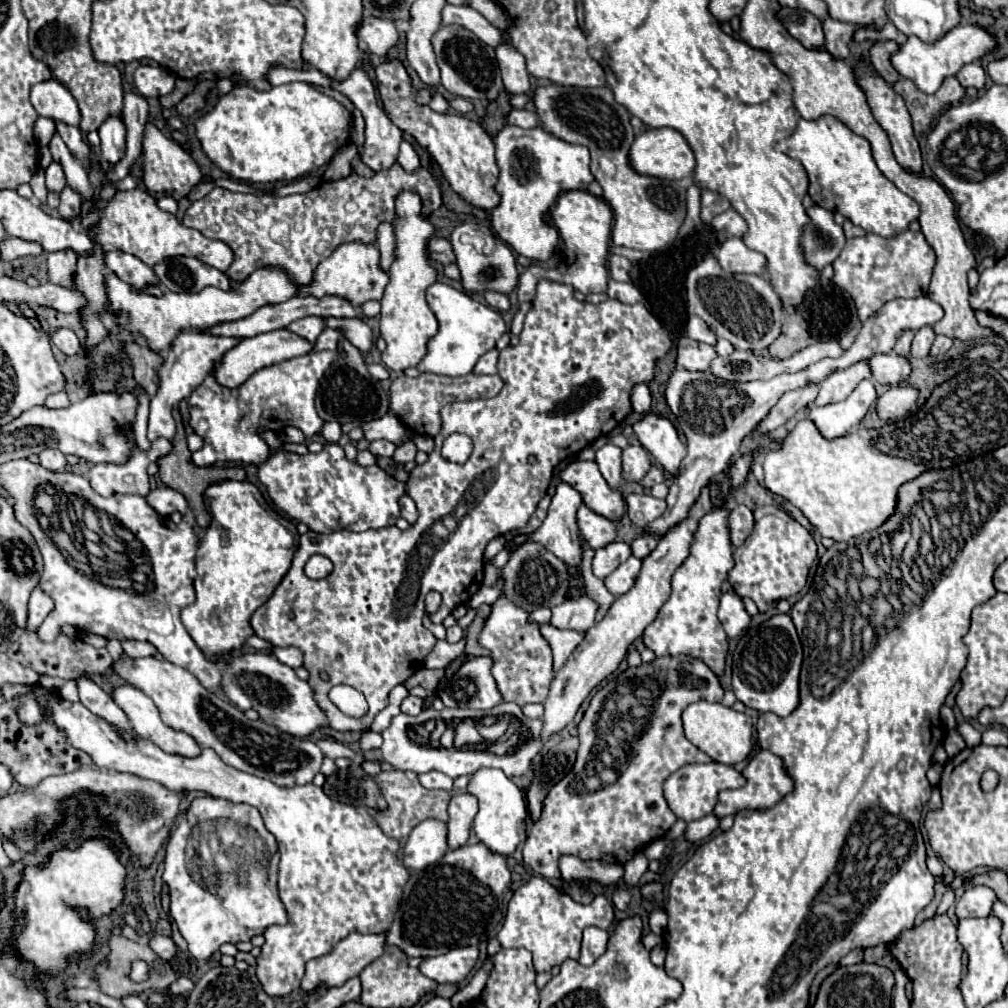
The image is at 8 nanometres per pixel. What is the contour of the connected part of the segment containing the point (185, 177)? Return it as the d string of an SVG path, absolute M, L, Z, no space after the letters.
M148 121L146 127L144 127L142 153L144 153L142 183L146 185L146 189L152 195L172 195L176 201L180 201L182 197L186 197L190 193L190 189L202 177L200 167L196 165L196 161L178 143L174 143L172 139L168 139L152 121Z

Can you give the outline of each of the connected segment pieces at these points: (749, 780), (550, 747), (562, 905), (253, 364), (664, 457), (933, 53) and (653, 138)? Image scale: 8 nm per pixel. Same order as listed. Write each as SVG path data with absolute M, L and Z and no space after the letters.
M758 751L756 757L744 767L742 771L746 785L740 789L730 789L730 791L720 791L718 795L718 803L714 807L714 815L718 819L726 817L726 815L734 815L742 809L768 809L774 807L786 793L792 791L792 779L788 777L788 773L782 767L782 759L776 757L770 751Z
M576 723L568 725L562 733L554 735L550 741L546 741L542 751L532 761L534 781L532 781L530 789L526 791L532 821L540 819L542 803L544 803L544 797L548 795L550 787L554 783L558 783L572 769L572 765L576 761L578 737L574 733L576 733Z
M532 877L526 885L514 891L514 897L508 903L508 915L496 939L502 947L528 949L534 957L534 967L540 973L550 971L566 959L578 959L584 927L598 925L600 929L608 929L614 920L614 907L604 895L598 895L590 905L580 905L568 895L562 895L544 877Z
M288 329L268 331L268 333L262 333L262 335L254 335L250 339L242 339L234 349L230 349L222 357L222 363L216 365L214 377L216 377L216 381L220 385L234 389L234 387L242 385L254 371L258 371L262 367L268 367L268 365L274 365L274 363L282 363L282 361L292 359L292 357L298 357L298 355L306 355L312 349L314 349L314 343L310 343L308 339L302 339L300 335L294 335Z
M656 413L642 417L642 421L634 425L634 433L666 473L678 473L680 461L686 457L686 447L680 443L674 425L666 417Z
M958 25L948 31L938 43L924 43L916 35L910 35L904 45L890 57L892 67L900 73L900 77L910 79L922 93L934 93L942 85L942 81L950 75L956 75L964 65L984 57L988 51L996 49L994 37L978 25Z
M662 127L662 129L646 129L642 131L632 147L630 147L630 155L628 155L630 167L640 173L640 175L648 175L648 177L658 177L658 179L684 179L690 177L694 171L694 153L688 147L686 139L670 127Z

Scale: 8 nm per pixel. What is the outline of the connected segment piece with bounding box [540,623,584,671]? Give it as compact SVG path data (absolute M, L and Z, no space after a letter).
M552 623L540 625L540 631L542 631L542 635L546 637L546 641L550 643L552 651L554 651L554 671L558 671L566 663L566 659L570 657L570 653L584 639L582 633L572 631L572 629L558 629Z

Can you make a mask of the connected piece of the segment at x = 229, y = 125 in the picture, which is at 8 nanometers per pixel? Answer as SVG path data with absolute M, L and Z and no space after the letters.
M288 83L272 87L270 91L256 91L248 85L236 85L230 93L216 101L210 113L194 121L194 129L208 159L234 179L252 185L290 183L326 165L338 149L350 143L350 111L346 111L336 99L316 91L310 83Z

